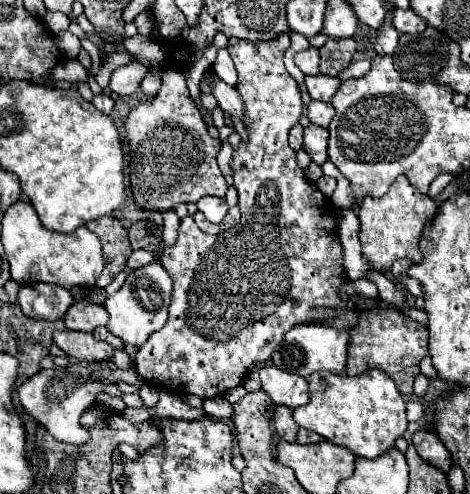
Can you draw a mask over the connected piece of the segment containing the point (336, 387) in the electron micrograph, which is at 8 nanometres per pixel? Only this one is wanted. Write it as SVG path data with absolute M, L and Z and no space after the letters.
M370 369L358 377L320 371L312 375L308 383L310 403L294 409L294 421L330 443L348 447L354 455L380 457L394 447L396 439L400 439L408 427L406 401L402 399L394 381L380 369Z

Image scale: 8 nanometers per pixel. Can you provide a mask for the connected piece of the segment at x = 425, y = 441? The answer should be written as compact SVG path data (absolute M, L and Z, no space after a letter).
M420 429L420 431L414 433L412 443L414 443L418 455L420 455L424 461L428 461L430 465L434 465L436 469L440 469L440 471L444 471L444 473L450 471L452 459L450 459L450 455L448 455L448 449L442 447L442 443L440 443L440 439L436 437L436 433L430 433L430 431Z

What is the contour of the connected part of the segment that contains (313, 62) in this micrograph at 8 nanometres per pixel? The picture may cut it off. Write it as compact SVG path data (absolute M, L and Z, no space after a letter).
M308 47L308 49L294 55L294 63L304 75L318 75L320 73L318 71L318 61L320 61L320 57L318 57L316 47Z

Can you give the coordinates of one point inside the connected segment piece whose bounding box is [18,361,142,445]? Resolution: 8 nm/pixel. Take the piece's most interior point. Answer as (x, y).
(55, 398)

